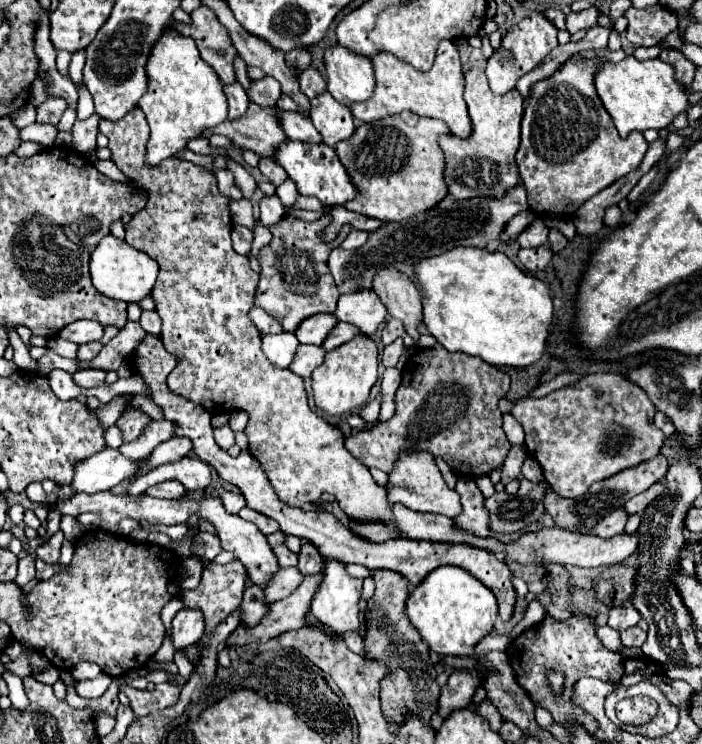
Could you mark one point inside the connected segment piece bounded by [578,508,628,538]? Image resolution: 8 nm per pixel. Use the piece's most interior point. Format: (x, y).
(613, 524)

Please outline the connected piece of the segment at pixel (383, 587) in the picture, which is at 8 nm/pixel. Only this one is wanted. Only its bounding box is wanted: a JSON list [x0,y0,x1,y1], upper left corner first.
[364,570,440,726]

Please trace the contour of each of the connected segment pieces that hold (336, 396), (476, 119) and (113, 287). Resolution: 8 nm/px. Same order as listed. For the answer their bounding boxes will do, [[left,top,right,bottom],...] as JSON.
[[312,336,378,416],[440,68,522,198],[90,234,158,302]]

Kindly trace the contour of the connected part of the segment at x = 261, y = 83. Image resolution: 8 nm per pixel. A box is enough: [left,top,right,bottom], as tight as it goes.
[246,76,282,110]

